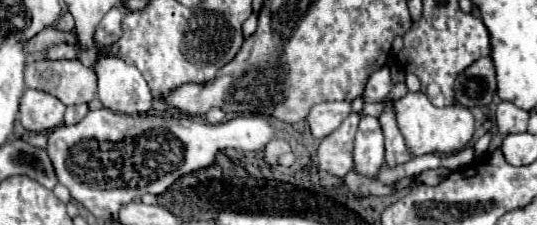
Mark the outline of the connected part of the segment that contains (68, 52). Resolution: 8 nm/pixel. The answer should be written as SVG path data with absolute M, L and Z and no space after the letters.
M58 43L48 51L48 59L74 59L76 49L70 43Z

